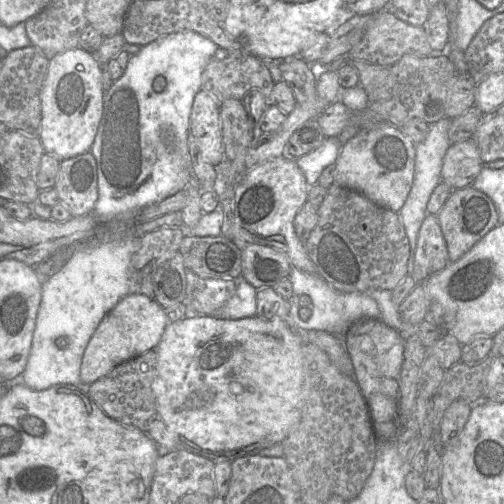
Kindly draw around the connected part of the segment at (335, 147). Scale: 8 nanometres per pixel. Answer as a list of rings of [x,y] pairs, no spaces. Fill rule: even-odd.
[[[327,137],[317,149],[295,160],[309,187],[317,184],[326,167],[335,164],[341,148],[337,137]]]

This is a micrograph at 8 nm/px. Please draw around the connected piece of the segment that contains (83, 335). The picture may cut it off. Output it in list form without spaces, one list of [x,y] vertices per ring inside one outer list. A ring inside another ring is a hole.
[[[190,30],[165,35],[145,46],[142,46],[140,51],[138,51],[136,54],[130,55],[124,74],[118,80],[114,81],[110,89],[105,92],[103,99],[102,118],[90,150],[96,160],[98,172],[98,199],[95,203],[92,214],[102,224],[102,227],[99,228],[100,232],[94,235],[92,238],[88,239],[88,241],[80,242],[79,244],[75,245],[75,251],[73,255],[59,271],[48,278],[42,279],[41,301],[36,317],[31,350],[25,370],[22,373],[23,384],[27,387],[36,391],[40,391],[48,389],[57,384],[79,385],[80,383],[82,383],[80,379],[80,366],[84,351],[90,338],[92,337],[101,320],[114,308],[114,306],[124,296],[133,292],[133,275],[130,267],[130,262],[133,254],[138,249],[140,237],[137,235],[133,235],[132,232],[128,231],[130,226],[134,223],[122,224],[121,221],[129,221],[141,209],[159,203],[162,200],[175,195],[177,192],[181,191],[190,183],[192,183],[194,179],[192,173],[191,158],[188,149],[190,113],[194,97],[201,89],[202,73],[207,63],[216,52],[217,48],[218,46],[210,39]],[[157,76],[163,76],[166,80],[166,87],[162,92],[156,92],[153,90],[152,87],[153,81]]]

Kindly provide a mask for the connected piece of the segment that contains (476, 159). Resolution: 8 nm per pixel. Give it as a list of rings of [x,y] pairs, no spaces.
[[[473,138],[451,144],[443,158],[441,181],[453,190],[471,186],[484,167]]]

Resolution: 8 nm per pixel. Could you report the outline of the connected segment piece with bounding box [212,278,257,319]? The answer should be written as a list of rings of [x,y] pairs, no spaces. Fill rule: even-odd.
[[[242,278],[236,280],[236,285],[235,294],[212,317],[242,319],[257,315],[257,289]]]

